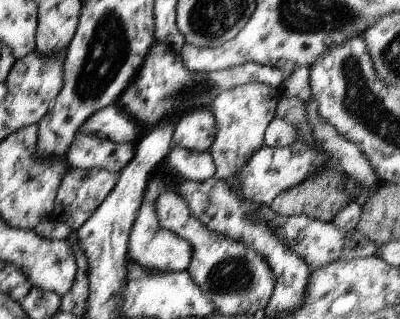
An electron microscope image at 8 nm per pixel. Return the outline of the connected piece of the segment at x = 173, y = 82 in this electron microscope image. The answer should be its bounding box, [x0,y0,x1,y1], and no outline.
[119,42,284,136]

